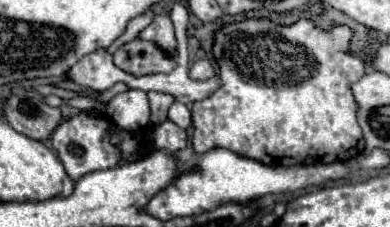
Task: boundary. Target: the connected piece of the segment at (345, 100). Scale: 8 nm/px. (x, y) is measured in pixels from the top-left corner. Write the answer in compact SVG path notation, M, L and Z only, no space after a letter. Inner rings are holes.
M260 18L224 26L216 32L212 50L220 66L222 86L210 98L192 104L194 150L204 154L212 148L228 148L268 166L328 164L364 152L362 128L356 122L358 106L350 90L350 84L364 76L364 62L346 52L350 36L352 30L348 26L334 26L330 32L324 32L306 18L292 26L278 26Z

